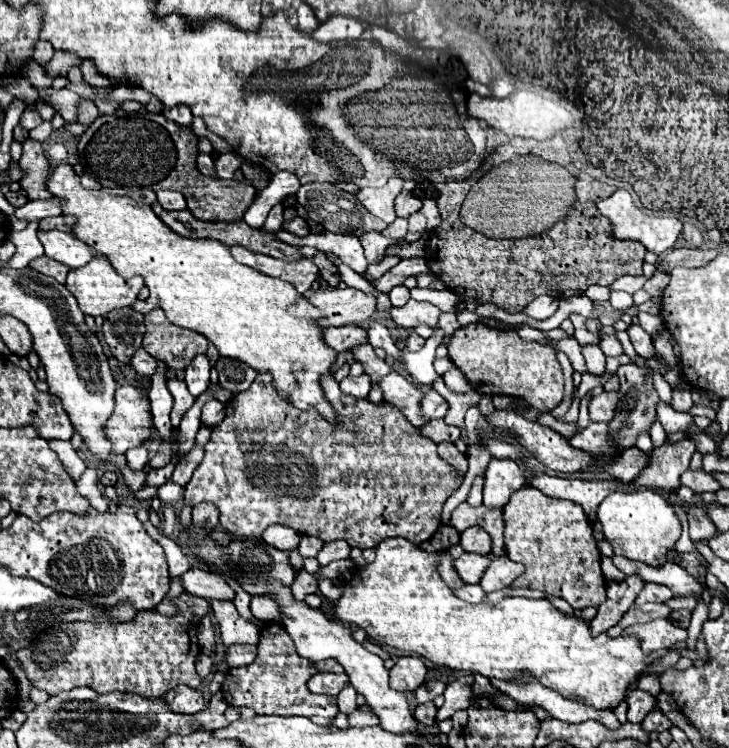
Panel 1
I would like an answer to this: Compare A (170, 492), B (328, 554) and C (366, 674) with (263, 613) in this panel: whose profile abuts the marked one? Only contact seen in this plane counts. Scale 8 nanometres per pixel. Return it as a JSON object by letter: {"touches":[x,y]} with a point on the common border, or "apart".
{"A":"apart","B":"apart","C":{"touches":[274,603]}}

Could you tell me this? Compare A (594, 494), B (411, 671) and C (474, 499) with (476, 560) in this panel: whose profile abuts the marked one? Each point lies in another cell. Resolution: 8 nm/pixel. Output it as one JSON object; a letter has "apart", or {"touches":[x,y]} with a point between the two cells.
{"A":"apart","B":"apart","C":"apart"}

